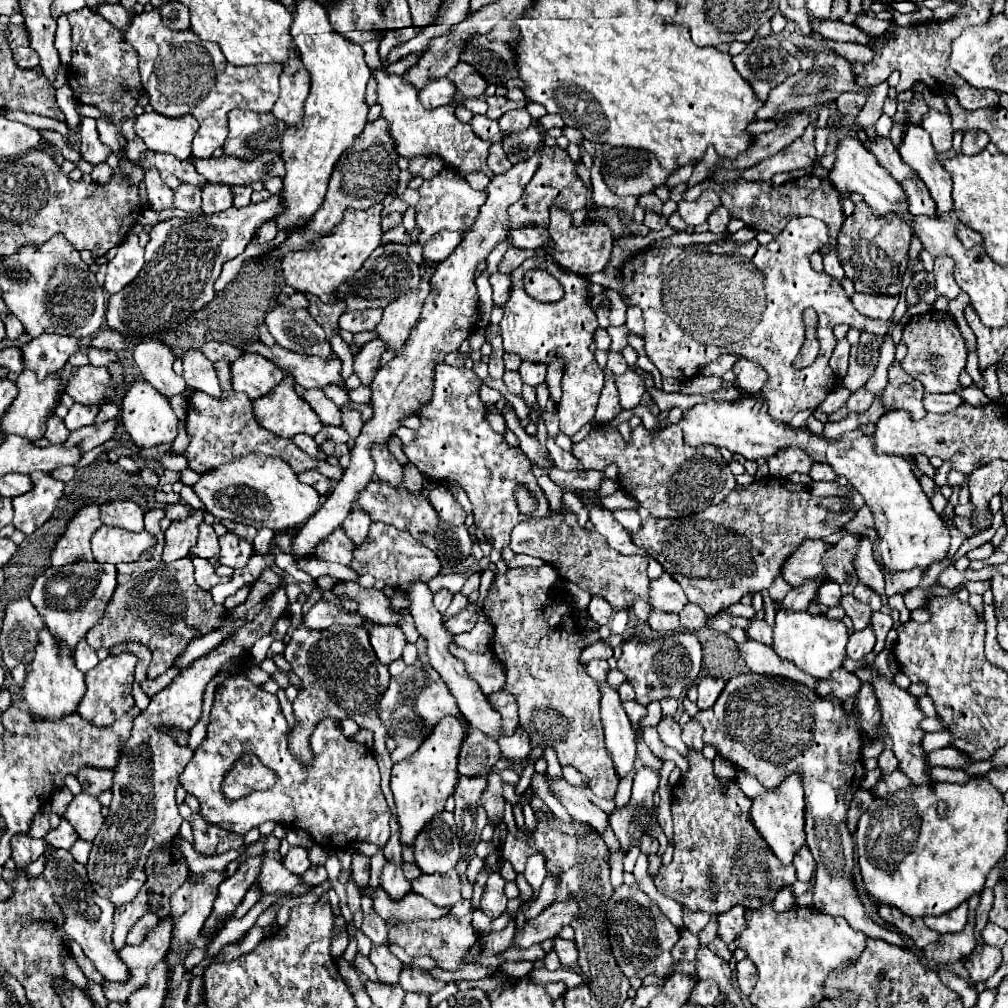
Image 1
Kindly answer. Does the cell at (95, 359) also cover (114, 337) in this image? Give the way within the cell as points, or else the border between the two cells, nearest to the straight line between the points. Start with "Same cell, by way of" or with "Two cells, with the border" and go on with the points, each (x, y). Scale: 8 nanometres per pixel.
Two cells, with the border (89, 346), (99, 348), (100, 350), (111, 350), (120, 354)

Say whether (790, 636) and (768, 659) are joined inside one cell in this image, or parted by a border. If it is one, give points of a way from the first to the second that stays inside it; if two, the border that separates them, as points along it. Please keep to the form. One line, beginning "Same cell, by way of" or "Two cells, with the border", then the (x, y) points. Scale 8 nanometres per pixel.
Two cells, with the border (772, 647), (772, 650), (778, 656), (796, 663), (798, 668), (801, 668), (806, 674), (817, 678), (819, 681)

